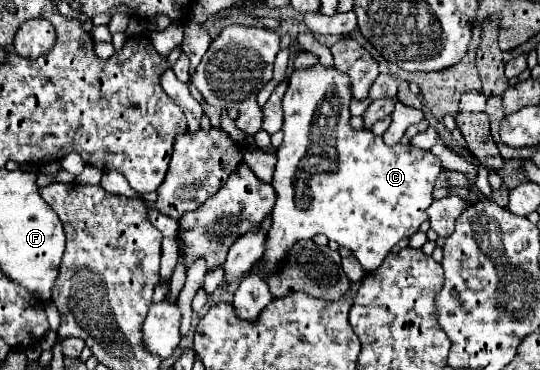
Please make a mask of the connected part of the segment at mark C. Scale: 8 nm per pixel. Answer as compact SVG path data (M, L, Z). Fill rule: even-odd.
M318 64L310 70L296 70L290 76L282 100L284 142L276 152L278 164L272 180L278 200L272 210L272 228L262 256L266 274L280 266L296 240L308 240L316 234L324 234L328 240L346 246L366 272L374 272L402 238L410 238L418 232L420 224L428 220L426 208L432 204L432 188L442 168L440 160L430 150L420 150L410 144L386 146L382 138L372 132L352 130L348 124L350 100L350 80L336 68L324 68Z

